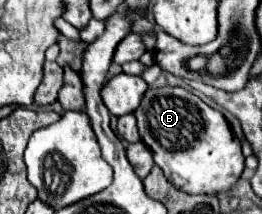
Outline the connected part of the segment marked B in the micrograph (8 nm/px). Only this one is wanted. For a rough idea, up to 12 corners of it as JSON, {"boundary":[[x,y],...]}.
{"boundary":[[179,86],[133,114],[155,164],[187,194],[245,168],[225,116]]}

